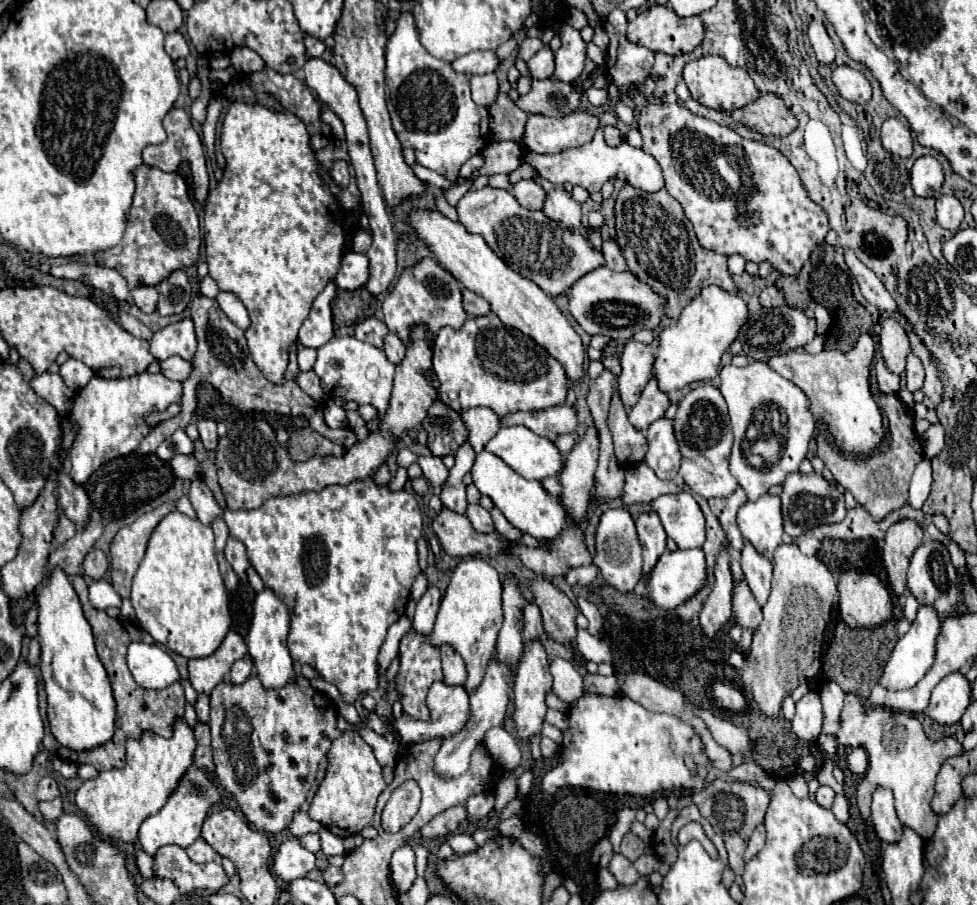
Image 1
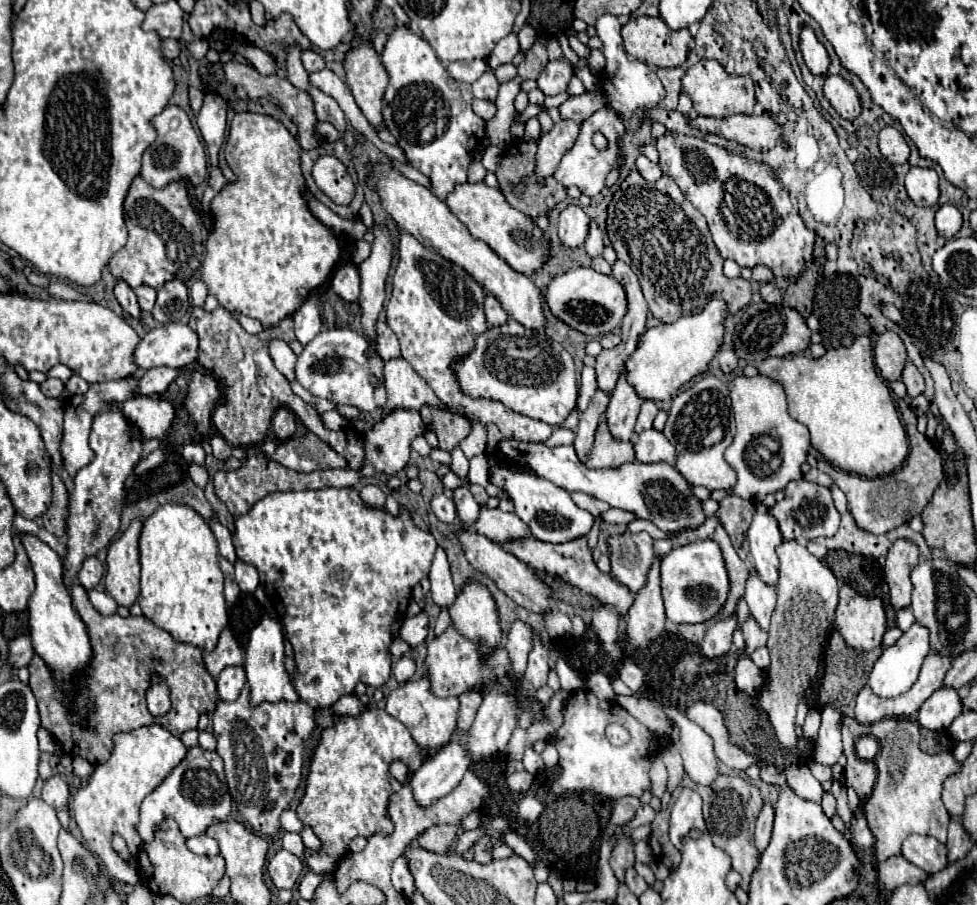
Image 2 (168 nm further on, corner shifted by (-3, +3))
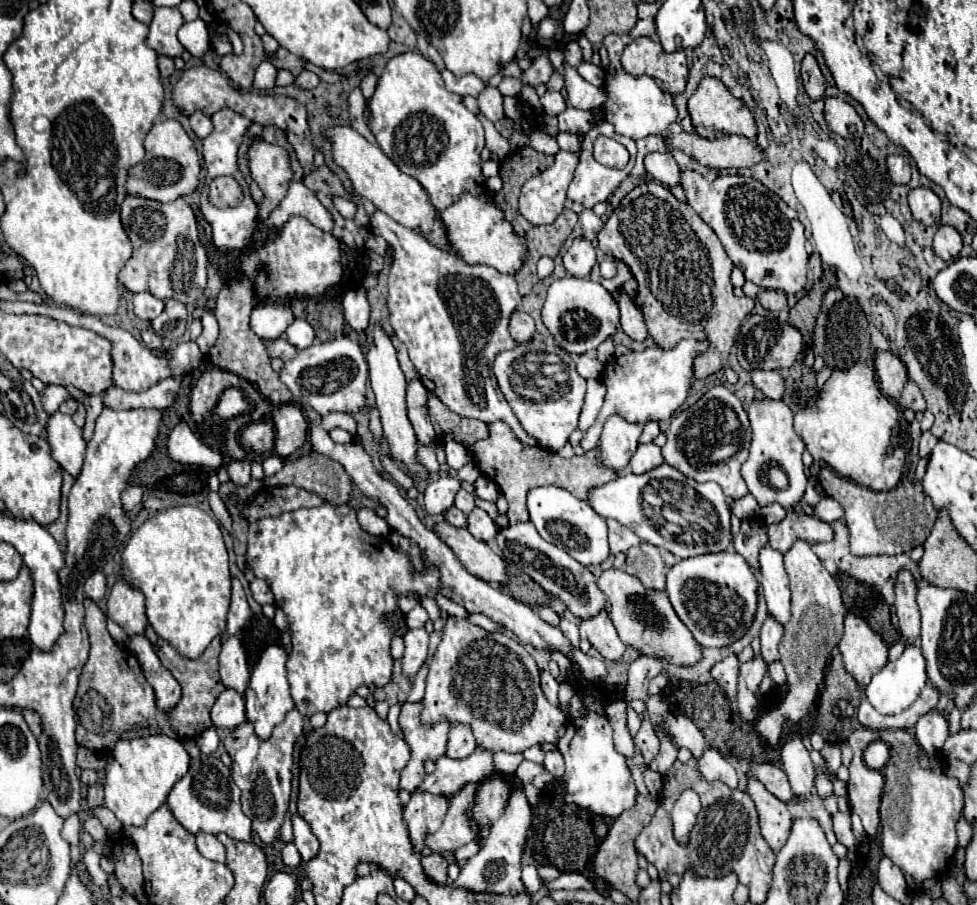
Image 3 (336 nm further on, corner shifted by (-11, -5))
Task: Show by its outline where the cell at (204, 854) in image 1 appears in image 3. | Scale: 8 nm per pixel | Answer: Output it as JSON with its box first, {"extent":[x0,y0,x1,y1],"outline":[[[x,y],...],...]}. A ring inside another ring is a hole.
{"extent":[197,834,225,862],"outline":[[[199,834],[197,836],[197,850],[215,862],[225,862],[225,846],[213,834]]]}

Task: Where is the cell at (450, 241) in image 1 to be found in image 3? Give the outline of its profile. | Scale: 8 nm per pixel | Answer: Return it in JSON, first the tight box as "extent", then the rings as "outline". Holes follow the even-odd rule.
{"extent":[327,126,451,252],"outline":[[[335,126],[335,128],[327,130],[327,136],[333,140],[335,162],[347,172],[347,176],[349,176],[349,180],[351,180],[351,184],[359,196],[371,200],[377,210],[385,212],[387,216],[391,216],[401,226],[423,234],[433,246],[447,250],[447,252],[451,250],[447,230],[443,226],[443,220],[439,218],[441,212],[435,210],[435,206],[431,206],[429,194],[423,190],[423,186],[415,178],[403,174],[377,146],[369,144],[353,128]]]}

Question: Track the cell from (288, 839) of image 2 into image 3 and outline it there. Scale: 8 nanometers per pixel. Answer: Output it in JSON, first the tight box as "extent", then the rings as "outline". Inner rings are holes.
{"extent":[281,842,301,868],"outline":[[[293,842],[285,844],[285,848],[281,850],[281,854],[283,854],[283,862],[285,862],[287,866],[295,868],[295,866],[301,864],[301,854],[299,854],[299,850],[297,850],[297,846],[295,846]]]}

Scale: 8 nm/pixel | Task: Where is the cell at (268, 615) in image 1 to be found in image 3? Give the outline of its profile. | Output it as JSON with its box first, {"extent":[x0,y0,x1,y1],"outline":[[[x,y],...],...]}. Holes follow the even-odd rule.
{"extent":[245,644,295,738],"outline":[[[269,644],[259,662],[255,664],[253,672],[251,672],[251,680],[249,686],[245,690],[245,712],[247,712],[247,720],[253,722],[255,732],[259,738],[269,738],[271,730],[283,722],[285,714],[289,710],[295,708],[295,702],[289,694],[289,682],[287,682],[287,672],[285,672],[285,662],[287,662],[287,654],[279,644]]]}

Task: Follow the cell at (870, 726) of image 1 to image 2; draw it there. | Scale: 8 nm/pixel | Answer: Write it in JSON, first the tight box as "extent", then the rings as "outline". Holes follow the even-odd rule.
{"extent":[841,718,959,862],"outline":[[[843,718],[841,730],[843,730],[843,746],[851,746],[851,742],[855,742],[863,734],[875,736],[881,742],[881,750],[875,756],[875,764],[857,758],[853,746],[847,752],[843,750],[843,754],[847,756],[847,766],[843,770],[843,784],[847,788],[853,788],[861,802],[867,798],[867,802],[861,804],[861,810],[865,812],[869,828],[873,836],[877,838],[875,840],[877,860],[885,862],[891,856],[899,856],[901,844],[909,834],[933,836],[939,842],[945,842],[947,826],[951,818],[941,802],[941,790],[943,790],[945,778],[959,770],[959,762],[955,762],[953,754],[941,752],[941,754],[931,756],[931,754],[921,752],[919,724],[909,722],[905,718],[883,718],[869,726],[859,724],[853,718]],[[873,784],[875,784],[875,790],[873,790]]]}

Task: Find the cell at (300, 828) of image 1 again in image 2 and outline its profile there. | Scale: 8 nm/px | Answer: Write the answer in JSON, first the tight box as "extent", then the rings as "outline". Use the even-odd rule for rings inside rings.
{"extent":[281,810,303,832],"outline":[[[285,810],[281,814],[281,828],[287,830],[287,832],[301,832],[303,822],[299,822],[299,818],[297,818],[297,814],[293,810]]]}

